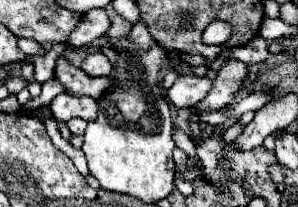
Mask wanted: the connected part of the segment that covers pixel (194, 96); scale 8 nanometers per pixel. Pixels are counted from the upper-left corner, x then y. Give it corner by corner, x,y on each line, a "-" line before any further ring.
178,76
178,80
168,90
168,100
176,108
192,108
196,106
210,90
212,82
208,78
198,76

